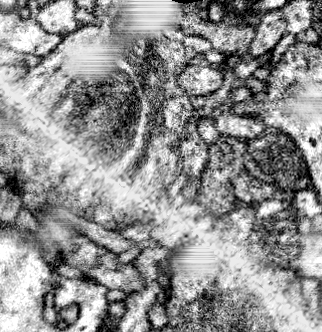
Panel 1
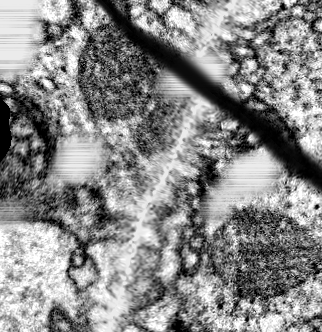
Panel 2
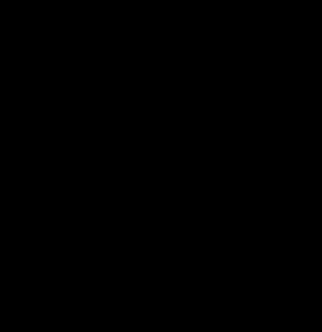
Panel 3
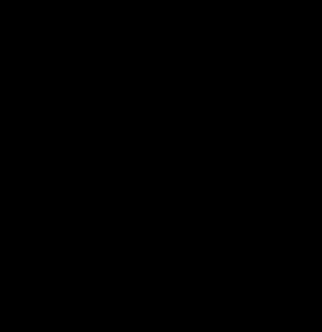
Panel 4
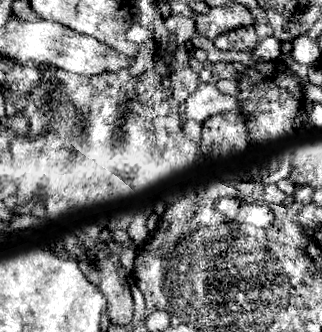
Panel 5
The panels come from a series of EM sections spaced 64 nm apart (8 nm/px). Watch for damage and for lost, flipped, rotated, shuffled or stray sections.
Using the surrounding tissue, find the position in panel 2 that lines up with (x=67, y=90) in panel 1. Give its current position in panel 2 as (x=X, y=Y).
(x=83, y=56)

